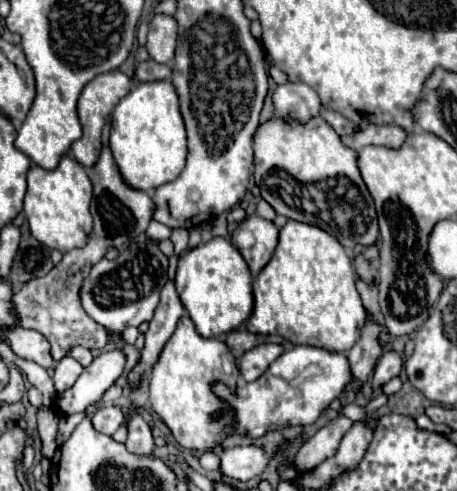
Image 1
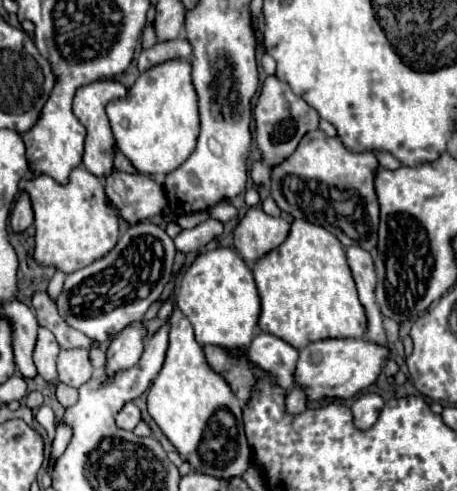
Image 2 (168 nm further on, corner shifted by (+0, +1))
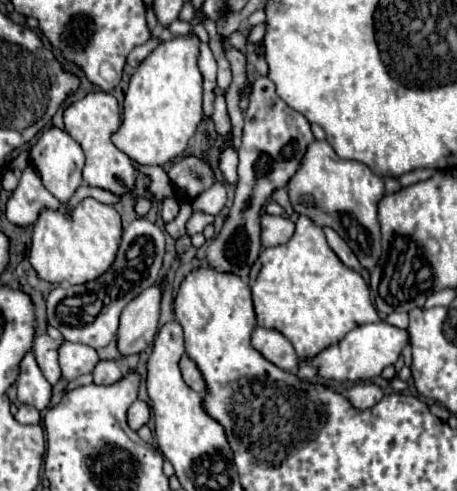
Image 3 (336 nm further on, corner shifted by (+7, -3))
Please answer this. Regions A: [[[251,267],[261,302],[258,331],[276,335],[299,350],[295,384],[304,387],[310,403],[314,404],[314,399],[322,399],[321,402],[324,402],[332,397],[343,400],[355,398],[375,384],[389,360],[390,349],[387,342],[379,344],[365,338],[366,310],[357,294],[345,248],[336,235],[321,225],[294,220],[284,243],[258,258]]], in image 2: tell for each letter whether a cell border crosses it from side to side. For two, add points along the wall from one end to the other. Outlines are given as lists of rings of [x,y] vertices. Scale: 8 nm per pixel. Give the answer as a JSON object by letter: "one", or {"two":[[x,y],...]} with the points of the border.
{"A":{"two":[[364,338],[324,338],[309,342],[299,350]]}}

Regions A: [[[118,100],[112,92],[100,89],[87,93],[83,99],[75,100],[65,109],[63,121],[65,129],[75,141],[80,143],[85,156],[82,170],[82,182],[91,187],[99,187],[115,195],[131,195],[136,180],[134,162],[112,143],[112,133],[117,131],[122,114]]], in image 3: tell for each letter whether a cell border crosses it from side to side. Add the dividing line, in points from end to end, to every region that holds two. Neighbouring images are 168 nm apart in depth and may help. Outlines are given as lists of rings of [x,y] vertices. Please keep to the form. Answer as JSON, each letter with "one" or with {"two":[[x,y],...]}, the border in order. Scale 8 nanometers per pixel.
{"A":"one"}

